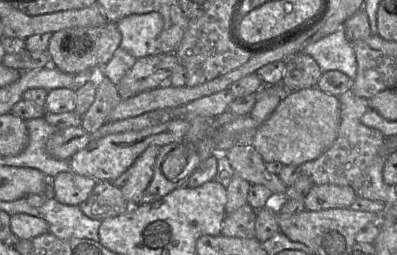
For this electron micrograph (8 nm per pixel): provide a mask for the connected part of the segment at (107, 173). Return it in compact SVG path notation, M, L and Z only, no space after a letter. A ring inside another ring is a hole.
M172 119L157 125L138 130L106 135L94 138L84 149L76 152L70 159L70 171L80 176L99 181L113 182L120 177L135 162L135 160L150 146L164 146L179 142L190 129L186 120Z

